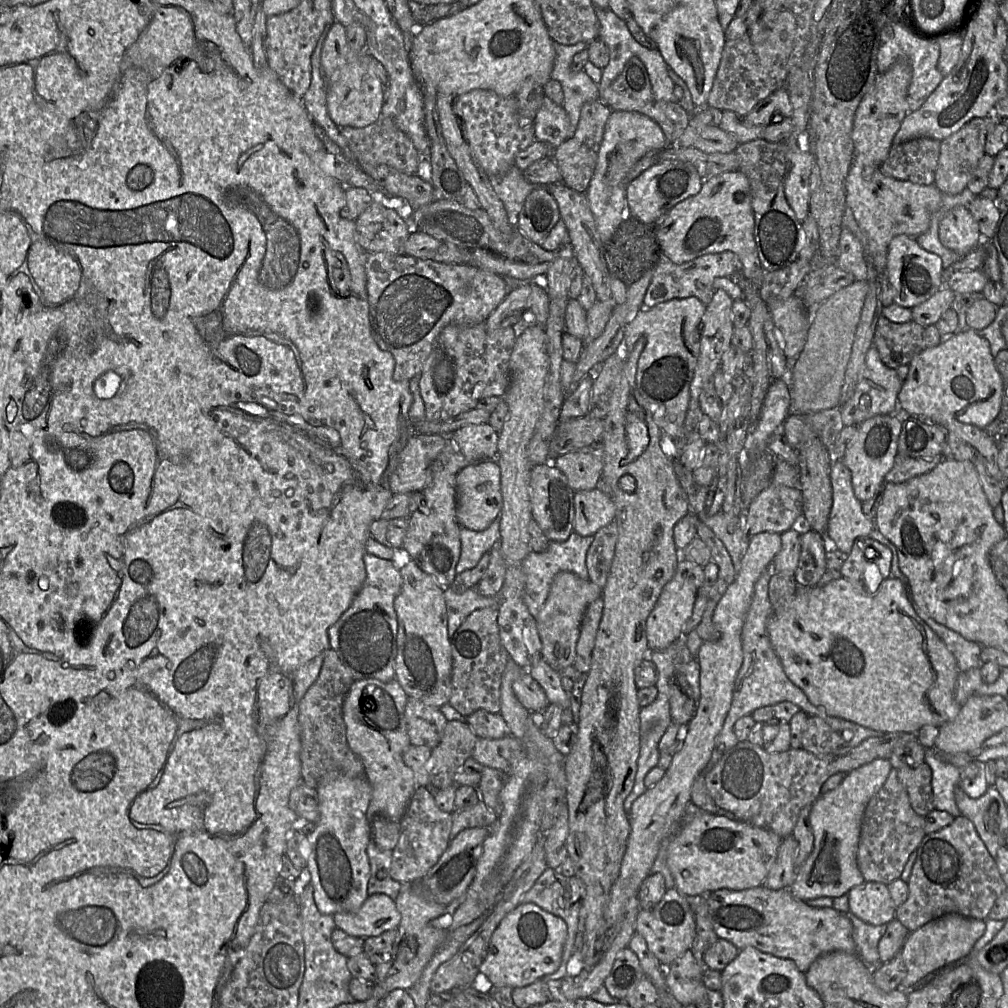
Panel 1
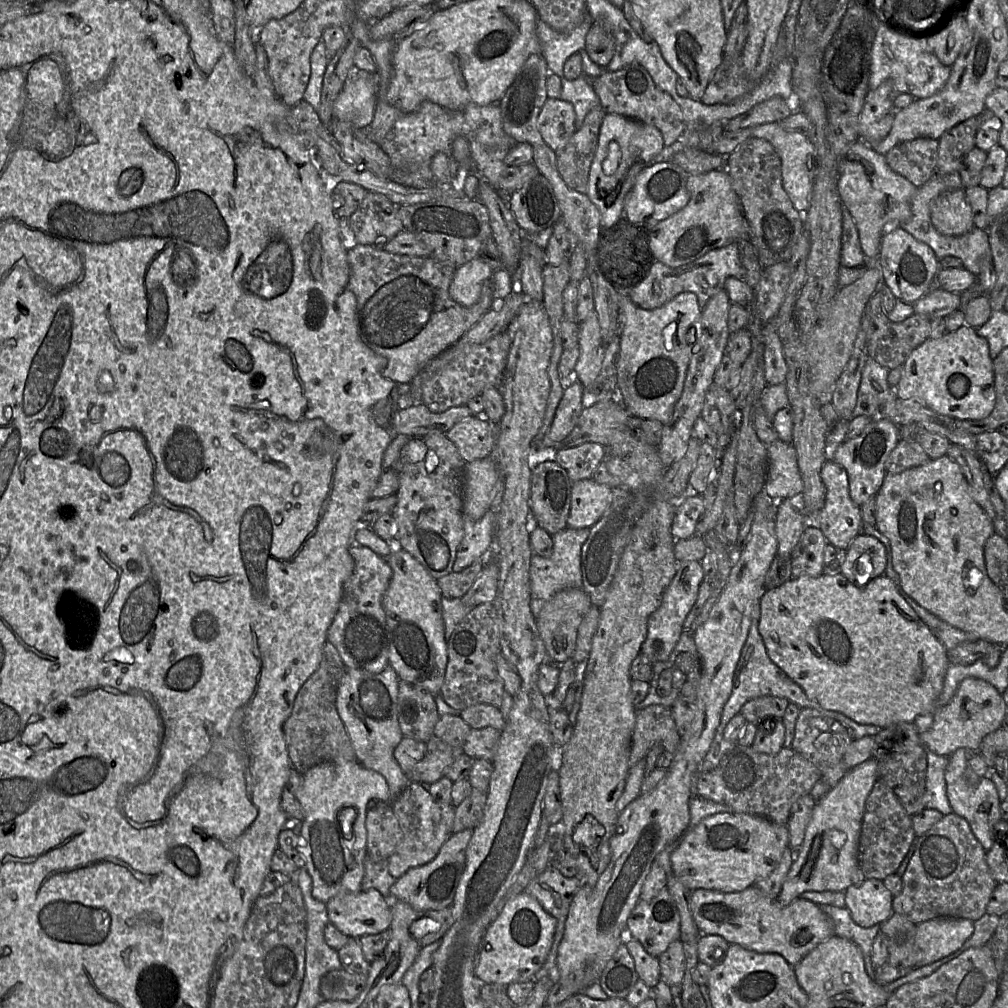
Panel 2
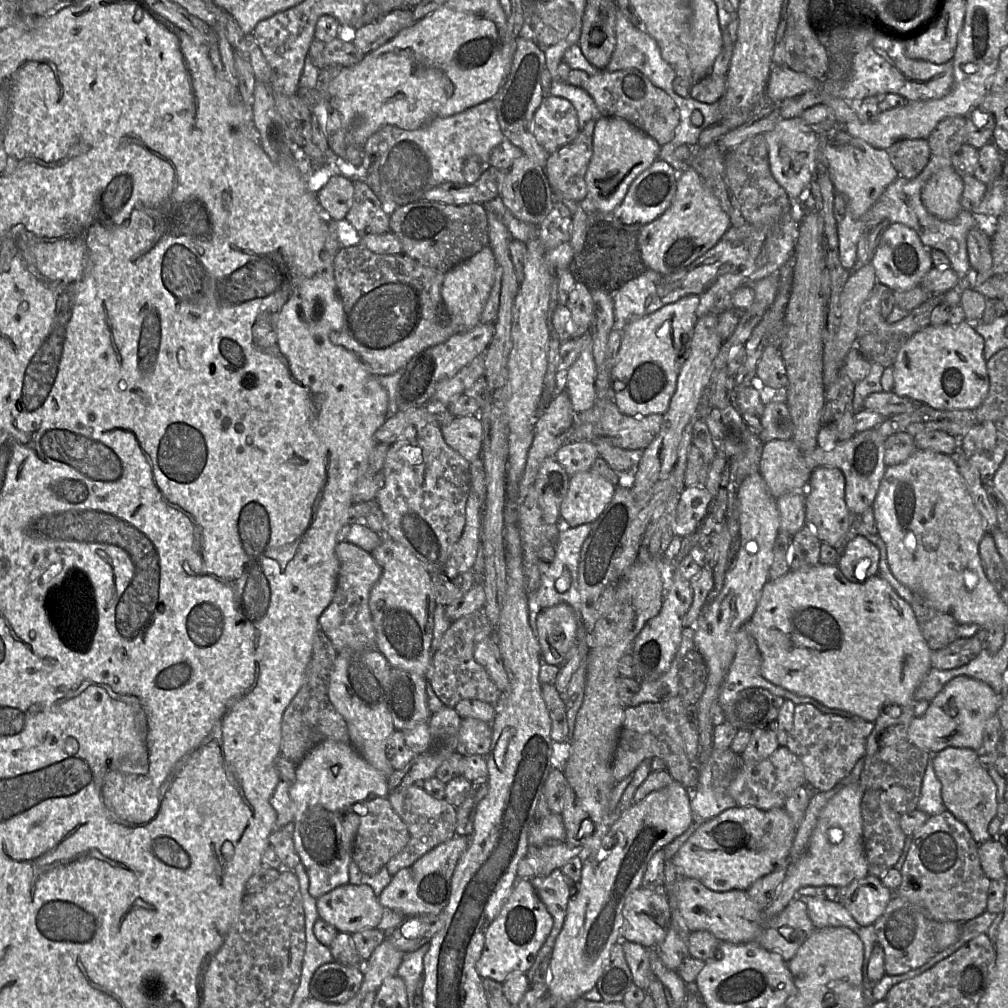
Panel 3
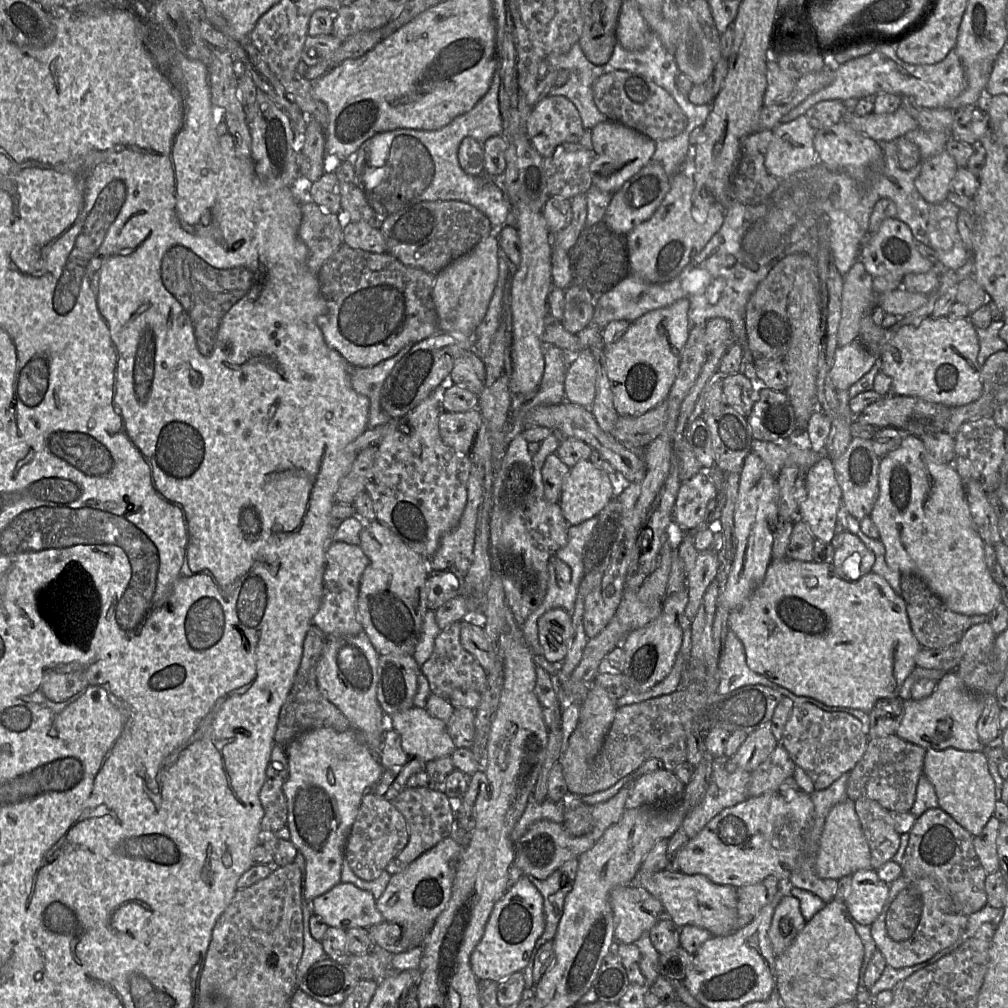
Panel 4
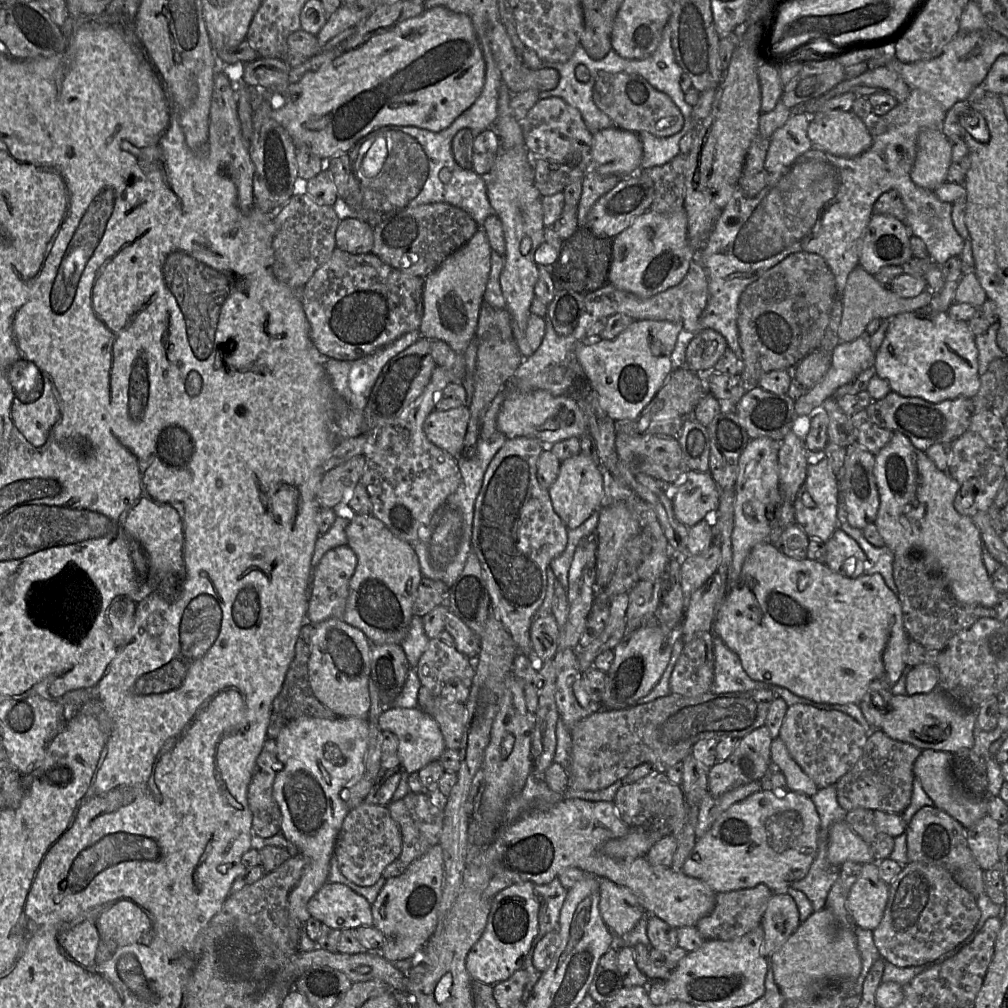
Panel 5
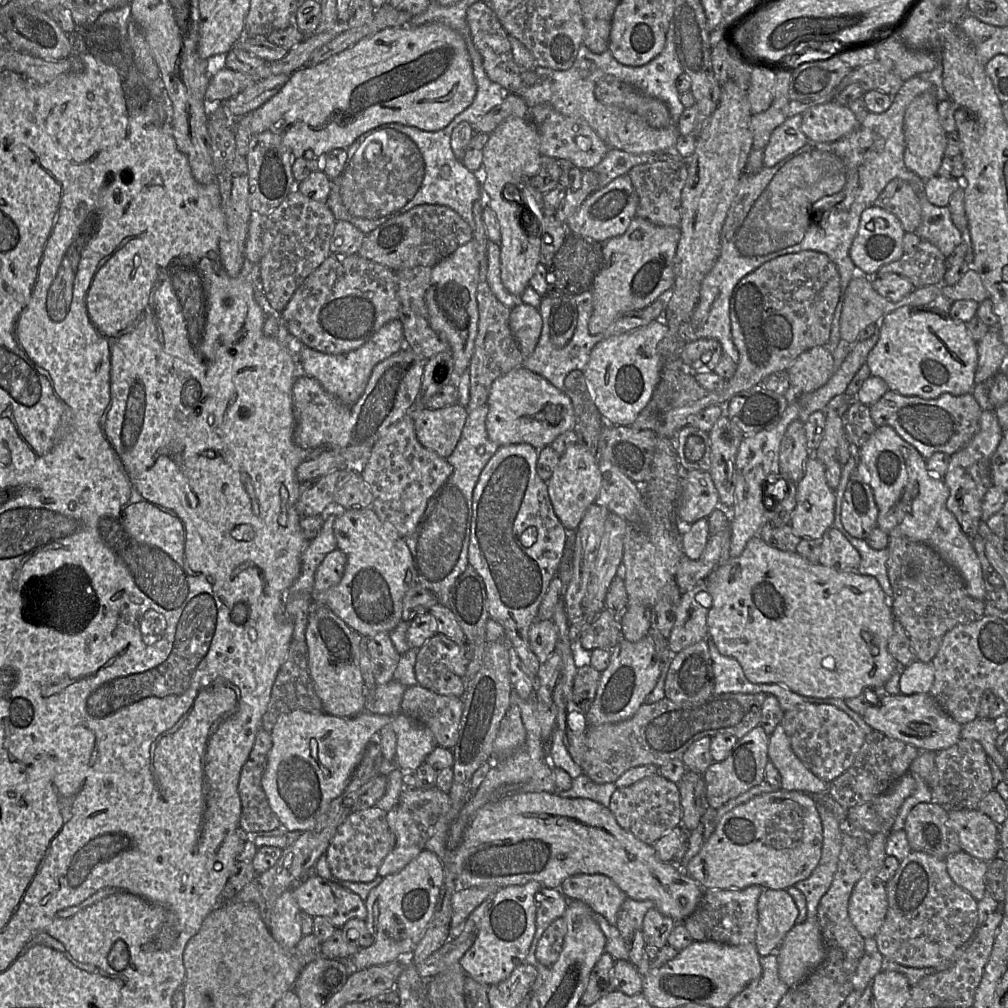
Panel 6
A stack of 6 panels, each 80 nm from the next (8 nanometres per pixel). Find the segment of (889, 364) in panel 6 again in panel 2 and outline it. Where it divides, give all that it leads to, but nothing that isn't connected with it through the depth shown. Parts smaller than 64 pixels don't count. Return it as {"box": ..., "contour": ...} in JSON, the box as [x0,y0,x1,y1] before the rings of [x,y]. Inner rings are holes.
{"box":[896,323,995,419],"contour":[[[964,323],[957,330],[946,332],[937,339],[928,337],[915,348],[903,364],[901,378],[896,385],[897,397],[917,401],[934,412],[957,419],[983,419],[995,406],[993,360],[989,355],[988,341],[979,336],[975,329]]]}

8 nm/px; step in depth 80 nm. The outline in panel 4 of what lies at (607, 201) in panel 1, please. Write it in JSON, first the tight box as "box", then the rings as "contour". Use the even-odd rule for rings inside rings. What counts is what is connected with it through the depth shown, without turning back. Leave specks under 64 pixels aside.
{"box":[589,119,656,194],"contour":[[[607,119],[591,130],[593,159],[589,166],[592,185],[603,192],[613,194],[632,176],[637,174],[652,160],[656,142],[648,136]]]}

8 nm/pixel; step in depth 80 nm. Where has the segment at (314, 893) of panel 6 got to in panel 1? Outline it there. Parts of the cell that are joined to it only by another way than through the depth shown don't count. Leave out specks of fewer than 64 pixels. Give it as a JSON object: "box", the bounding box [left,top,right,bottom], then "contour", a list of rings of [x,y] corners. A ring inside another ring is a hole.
{"box":[333,893,401,939],"contour":[[[377,893],[369,895],[358,911],[336,913],[333,920],[346,934],[365,939],[396,930],[401,914],[392,898]]]}

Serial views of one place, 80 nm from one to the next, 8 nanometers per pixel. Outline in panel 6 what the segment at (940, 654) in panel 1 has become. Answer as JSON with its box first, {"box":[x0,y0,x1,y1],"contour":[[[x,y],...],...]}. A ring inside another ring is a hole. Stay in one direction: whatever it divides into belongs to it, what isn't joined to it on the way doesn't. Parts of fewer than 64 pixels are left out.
{"box":[704,535,902,700],"contour":[[[759,535],[752,537],[743,553],[730,558],[716,567],[704,580],[713,599],[707,618],[708,636],[713,640],[719,652],[736,659],[746,678],[754,684],[781,684],[791,691],[812,698],[838,698],[846,700],[860,695],[866,688],[883,688],[888,680],[902,667],[888,650],[888,641],[893,632],[894,615],[892,605],[877,579],[859,572],[839,571],[820,563],[812,563],[798,552],[781,551],[768,545]]]}

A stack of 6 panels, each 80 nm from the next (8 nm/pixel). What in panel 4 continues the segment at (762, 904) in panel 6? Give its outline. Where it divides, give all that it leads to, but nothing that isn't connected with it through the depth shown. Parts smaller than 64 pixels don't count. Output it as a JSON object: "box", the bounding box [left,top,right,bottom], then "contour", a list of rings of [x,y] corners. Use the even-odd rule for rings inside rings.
{"box":[768,895,806,956],"contour":[[[792,895],[783,896],[775,909],[768,930],[768,940],[776,956],[787,950],[806,922],[799,900]]]}

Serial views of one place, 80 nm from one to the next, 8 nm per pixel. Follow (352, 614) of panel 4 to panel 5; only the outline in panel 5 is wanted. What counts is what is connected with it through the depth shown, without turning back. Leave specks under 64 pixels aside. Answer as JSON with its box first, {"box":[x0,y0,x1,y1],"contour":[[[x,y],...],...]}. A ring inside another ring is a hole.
{"box":[307,545,358,624],"contour":[[[348,545],[329,550],[314,568],[310,590],[307,619],[319,624],[330,618],[341,619],[349,596],[349,583],[358,563],[357,555]]]}

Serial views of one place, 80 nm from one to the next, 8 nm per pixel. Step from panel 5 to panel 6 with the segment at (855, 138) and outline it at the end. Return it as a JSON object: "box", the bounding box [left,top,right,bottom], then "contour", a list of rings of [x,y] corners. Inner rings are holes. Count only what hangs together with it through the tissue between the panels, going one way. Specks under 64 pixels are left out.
{"box":[802,100,860,142],"contour":[[[835,100],[812,106],[802,117],[802,131],[814,142],[835,142],[860,126],[854,113]]]}

